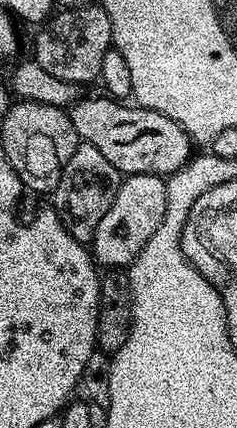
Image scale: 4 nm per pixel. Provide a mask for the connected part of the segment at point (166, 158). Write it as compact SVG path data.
M82 97L68 108L71 117L71 125L75 125L75 133L80 142L87 145L95 145L111 165L126 175L159 175L168 177L174 175L182 165L194 154L195 147L189 138L189 134L181 128L171 117L167 117L158 111L152 111L149 107L130 105L125 101L118 101L112 97L100 97L101 99L88 99Z

